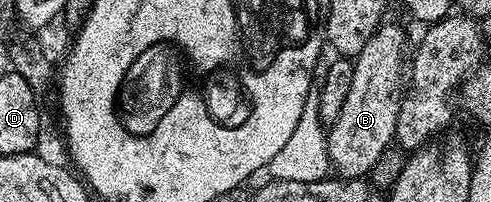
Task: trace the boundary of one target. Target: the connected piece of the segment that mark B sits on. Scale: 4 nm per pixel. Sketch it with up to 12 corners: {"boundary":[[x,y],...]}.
{"boundary":[[380,24],[326,133],[331,168],[371,173],[395,139],[402,30]]}

